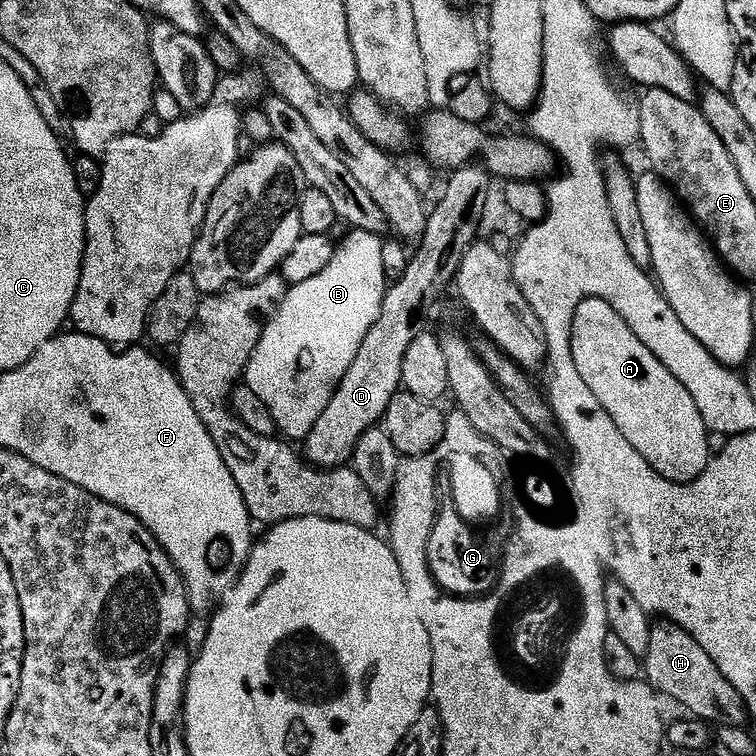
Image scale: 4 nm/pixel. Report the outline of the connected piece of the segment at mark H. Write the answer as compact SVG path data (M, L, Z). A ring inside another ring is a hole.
M658 620L652 624L650 642L642 655L642 672L645 680L659 695L666 695L684 706L689 717L716 726L744 726L749 723L748 709L738 690L726 680L726 676L698 641L672 621Z

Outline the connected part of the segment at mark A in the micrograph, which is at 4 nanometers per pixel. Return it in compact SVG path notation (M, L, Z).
M588 296L578 304L574 310L572 319L572 333L568 339L572 351L572 361L586 386L594 393L594 398L614 418L614 426L622 430L626 442L646 458L646 462L658 474L662 474L667 480L687 482L695 480L702 474L702 470L708 464L710 453L707 448L708 427L702 422L702 414L698 414L698 406L694 406L694 398L690 398L690 390L654 358L654 354L626 326L626 322L620 317L620 309L616 308L608 300L597 296Z

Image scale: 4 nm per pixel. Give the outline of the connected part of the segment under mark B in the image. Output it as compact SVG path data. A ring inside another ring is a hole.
M358 228L346 232L344 241L341 244L339 241L330 262L322 266L318 274L291 285L285 291L276 311L268 317L258 342L252 345L246 365L245 384L250 390L254 390L254 394L258 394L258 398L262 398L277 429L293 441L302 439L308 431L311 433L315 429L322 410L326 410L326 402L330 402L338 382L342 382L346 366L354 362L354 354L358 354L358 346L362 346L362 338L366 338L366 330L370 330L370 326L378 318L384 301L386 279L384 280L384 244L380 241L381 237L370 230Z

